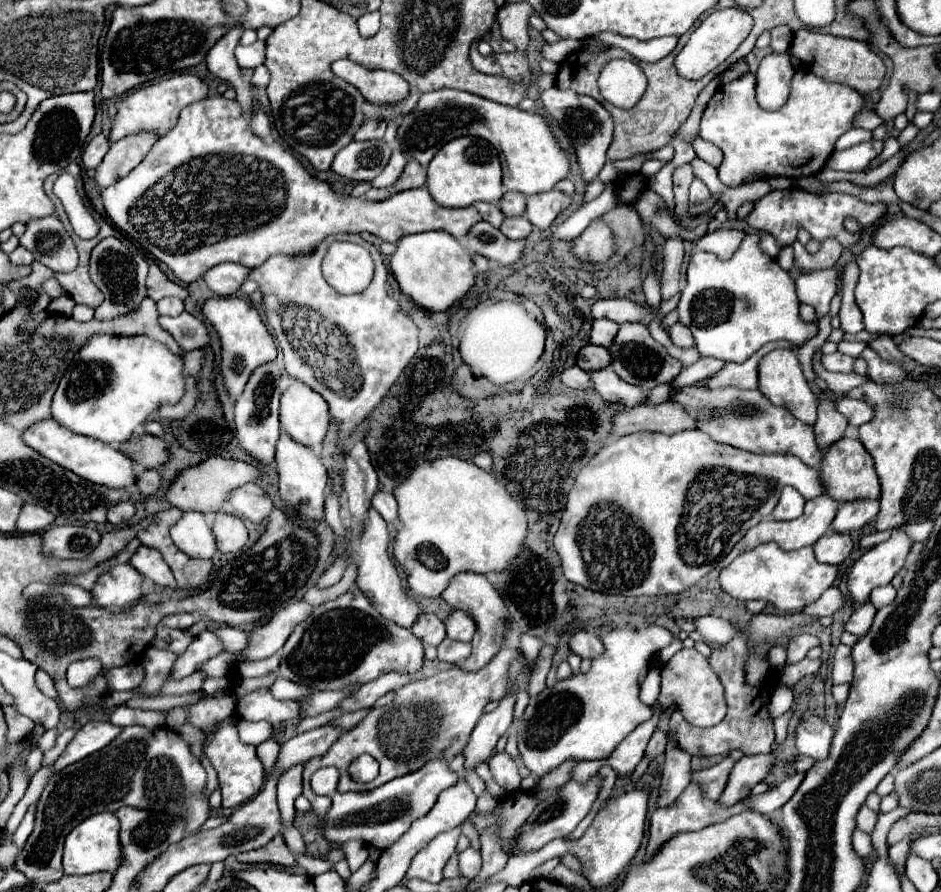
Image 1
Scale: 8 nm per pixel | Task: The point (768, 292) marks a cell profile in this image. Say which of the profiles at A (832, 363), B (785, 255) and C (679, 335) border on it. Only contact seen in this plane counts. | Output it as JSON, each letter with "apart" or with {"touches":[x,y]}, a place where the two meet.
{"A":"apart","B":{"touches":[780,265]},"C":{"touches":[688,329]}}

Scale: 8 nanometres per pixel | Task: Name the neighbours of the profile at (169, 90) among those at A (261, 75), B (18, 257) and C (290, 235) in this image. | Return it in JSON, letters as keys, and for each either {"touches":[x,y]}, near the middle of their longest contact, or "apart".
{"A":"apart","B":"apart","C":{"touches":[179,115]}}

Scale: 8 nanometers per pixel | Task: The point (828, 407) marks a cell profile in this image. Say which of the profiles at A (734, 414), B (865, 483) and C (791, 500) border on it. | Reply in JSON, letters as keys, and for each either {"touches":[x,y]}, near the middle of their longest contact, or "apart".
{"A":{"touches":[815,439]},"B":{"touches":[833,441]},"C":"apart"}

